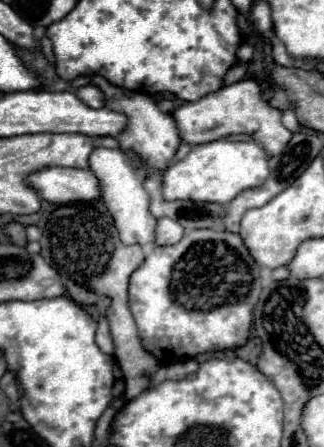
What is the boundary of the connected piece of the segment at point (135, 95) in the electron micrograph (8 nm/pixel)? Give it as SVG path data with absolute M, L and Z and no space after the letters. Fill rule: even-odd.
M93 74L91 78L93 78L93 86L97 86L97 88L105 94L105 108L127 116L127 126L125 126L125 130L117 136L121 148L123 148L123 150L133 150L133 152L137 152L141 158L145 158L145 170L163 172L165 166L167 166L167 164L171 162L171 158L175 156L179 144L181 144L181 138L179 138L179 134L177 134L177 126L175 126L171 114L159 112L157 106L155 106L155 102L153 102L147 94L119 88L119 86L107 82L107 80L105 80L103 76L99 76L99 74Z

